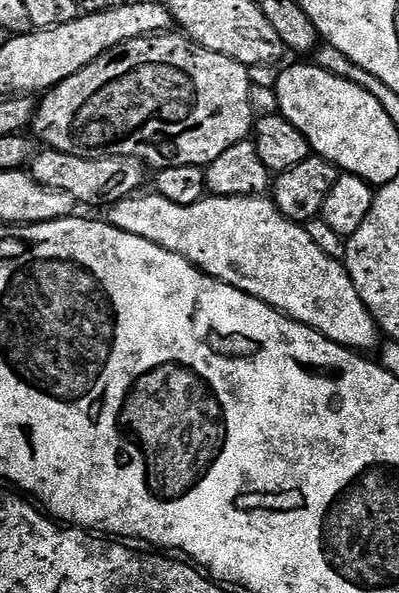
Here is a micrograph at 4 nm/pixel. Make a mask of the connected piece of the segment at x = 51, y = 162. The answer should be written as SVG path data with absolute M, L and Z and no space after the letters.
M43 148L32 156L29 172L33 180L37 180L37 184L45 184L45 188L57 188L57 192L69 192L69 196L73 196L77 204L83 205L84 202L87 206L103 208L110 203L138 195L144 189L143 181L149 170L141 159L134 156L86 158Z

